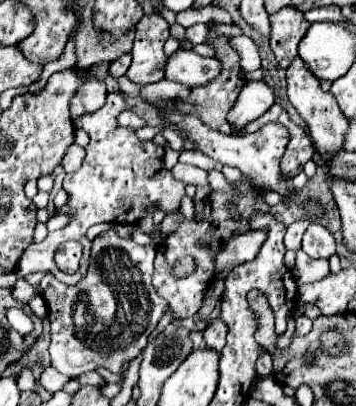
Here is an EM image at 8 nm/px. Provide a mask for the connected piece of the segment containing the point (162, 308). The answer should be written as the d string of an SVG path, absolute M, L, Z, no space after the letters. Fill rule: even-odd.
M110 229L94 239L88 275L76 287L56 281L50 273L44 275L40 285L52 321L50 353L56 371L72 379L100 367L124 373L130 361L138 357L148 335L170 309L168 301L152 287L154 253L154 243L136 245Z

